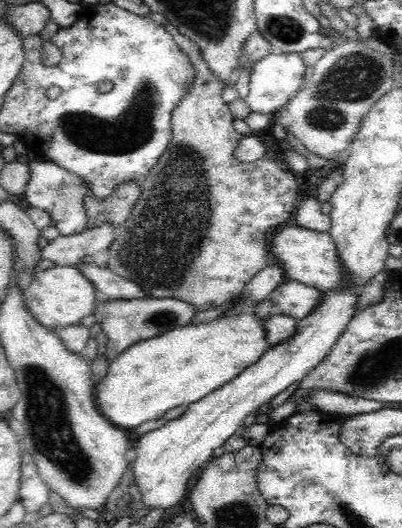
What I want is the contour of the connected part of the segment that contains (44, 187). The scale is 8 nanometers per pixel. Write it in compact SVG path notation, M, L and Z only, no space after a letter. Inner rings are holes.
M30 160L27 162L30 179L24 188L24 197L31 206L48 212L50 220L55 221L55 227L60 235L74 235L86 230L87 219L83 199L89 190L83 179L56 165L52 160Z

